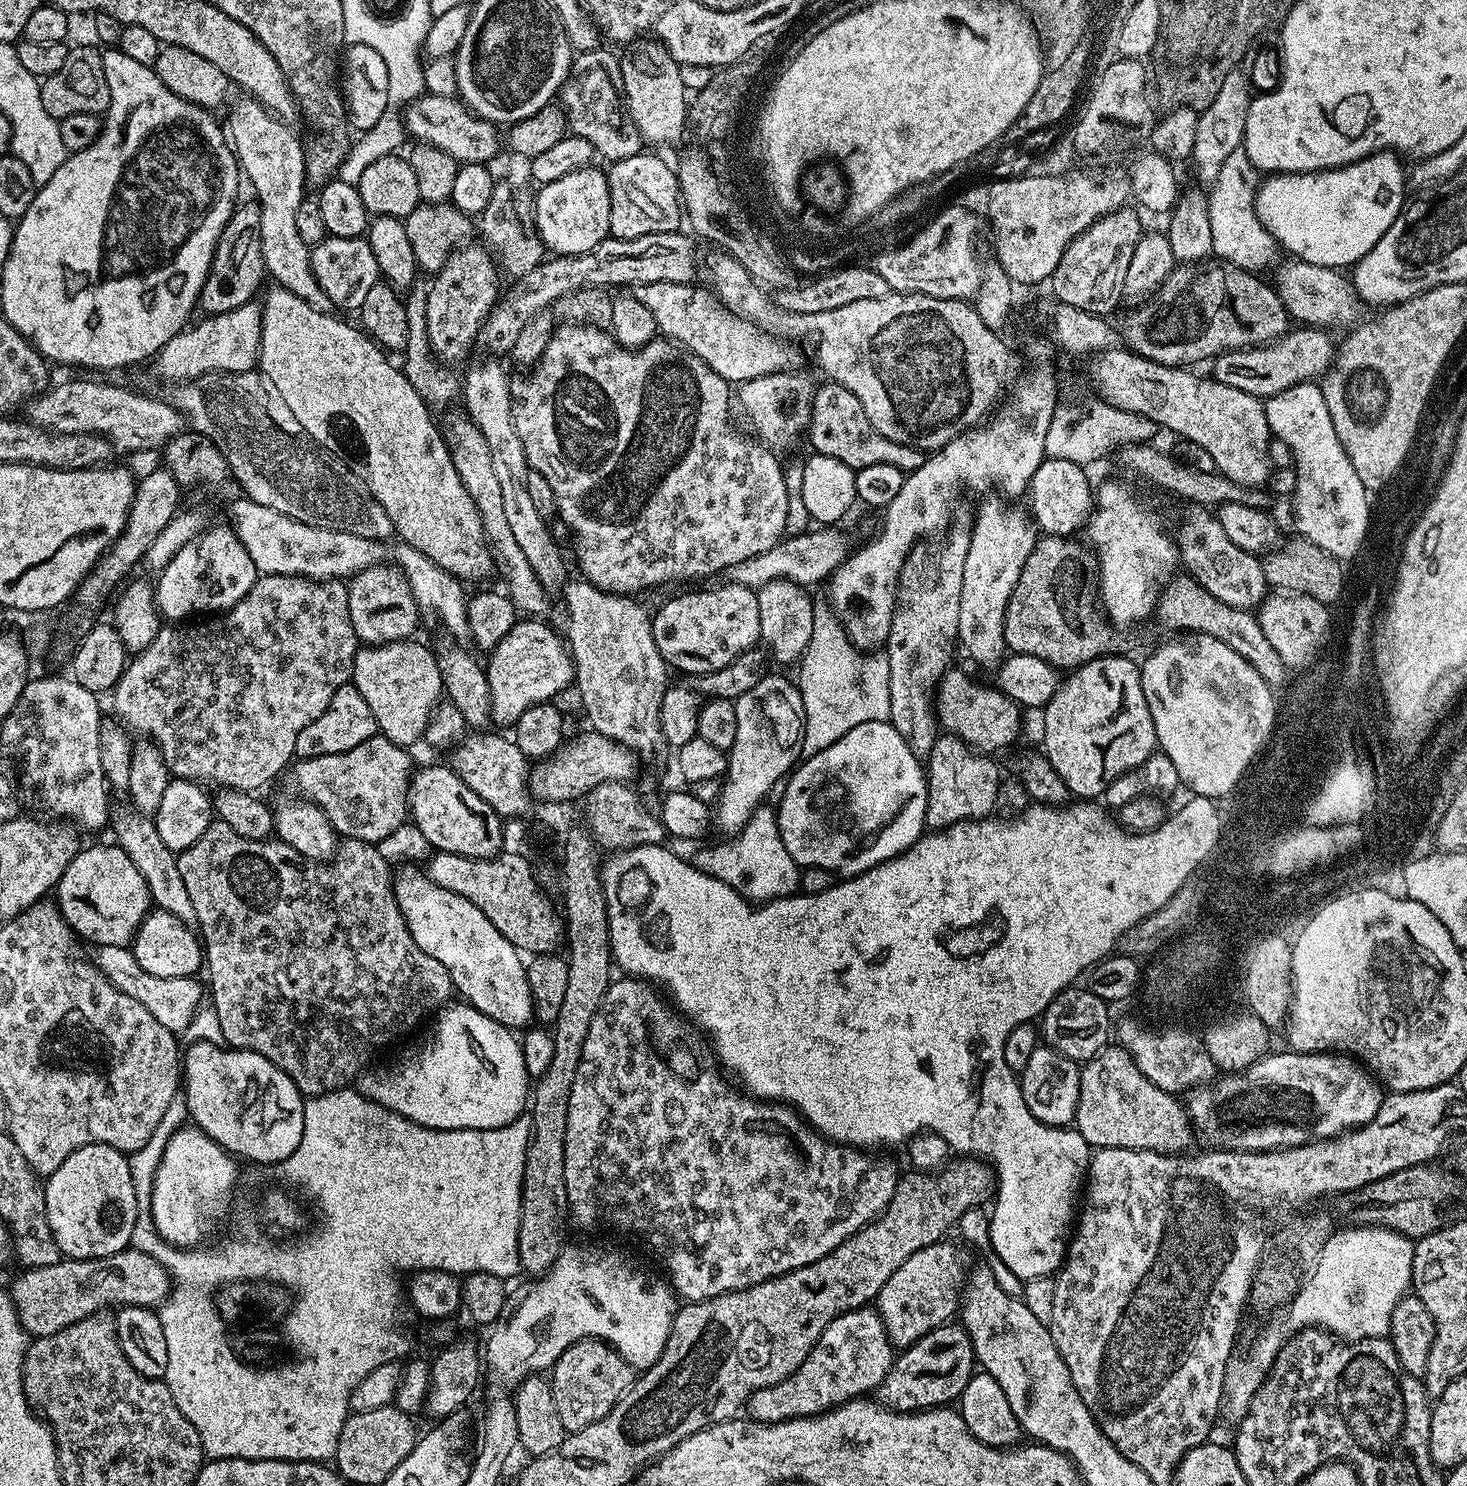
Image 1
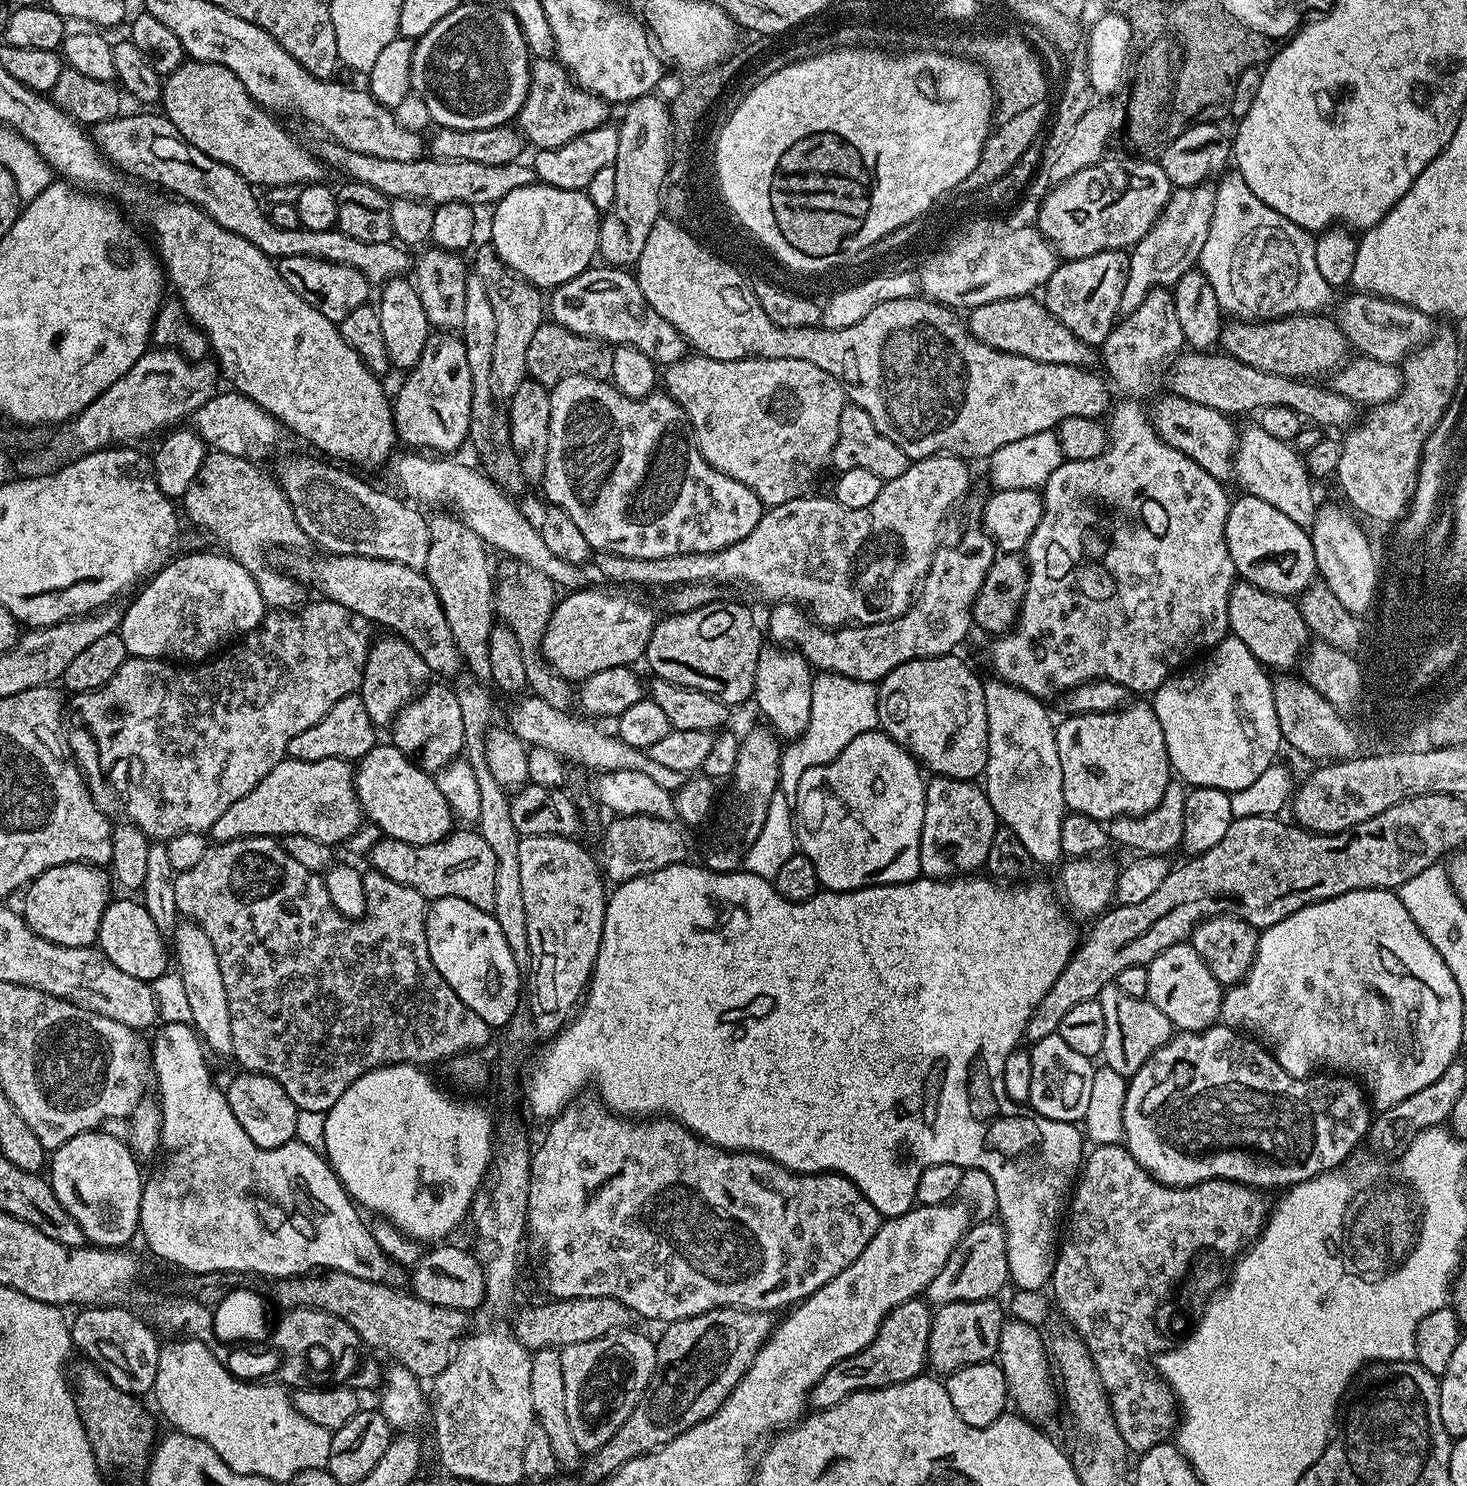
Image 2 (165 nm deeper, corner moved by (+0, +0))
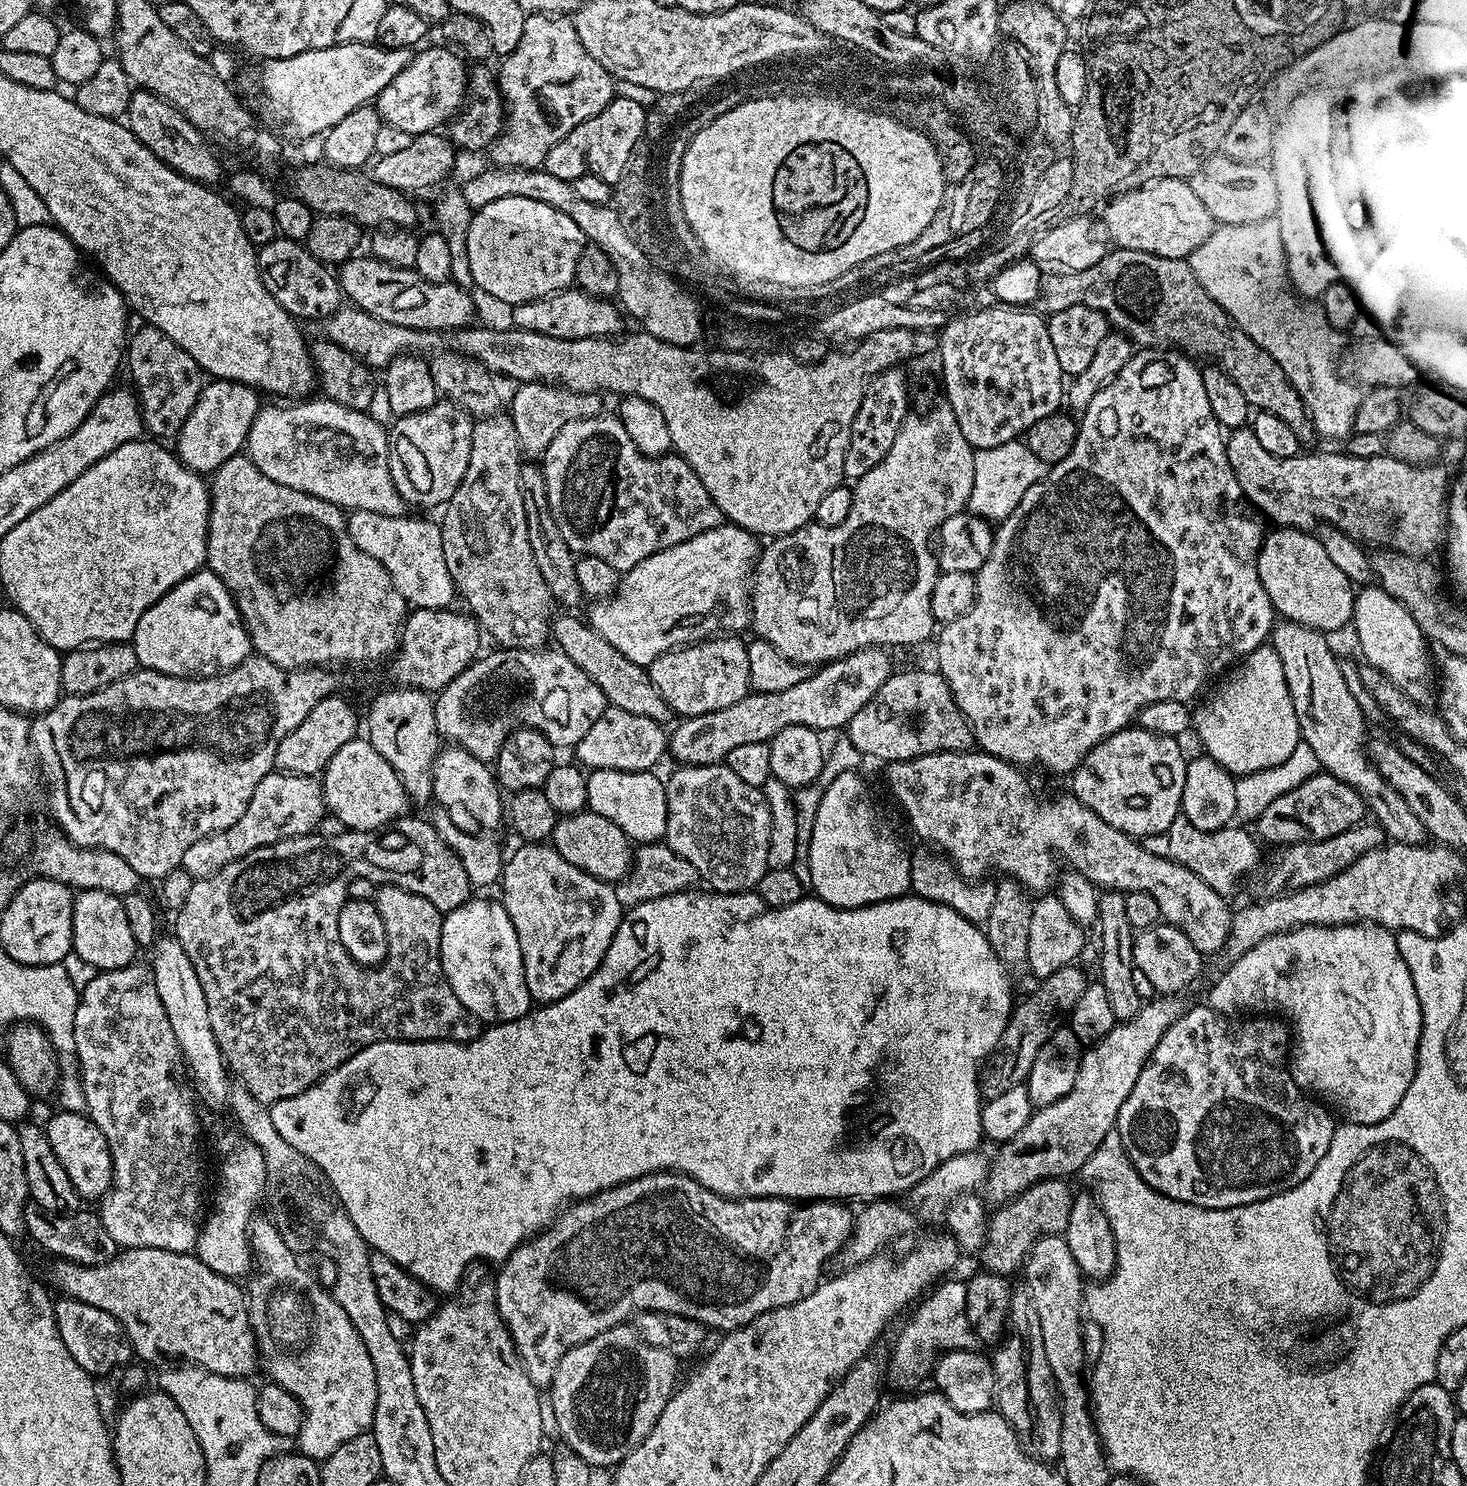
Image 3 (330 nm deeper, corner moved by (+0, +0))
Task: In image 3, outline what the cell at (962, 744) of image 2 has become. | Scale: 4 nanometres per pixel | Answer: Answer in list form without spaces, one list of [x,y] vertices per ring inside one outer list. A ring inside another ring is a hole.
[[[895,671],[892,677],[885,682],[878,694],[850,722],[846,725],[846,738],[855,746],[861,757],[873,756],[883,762],[895,762],[898,760],[913,760],[926,754],[935,752],[966,752],[973,747],[972,731],[958,706],[954,702],[954,694],[950,686],[945,682],[939,671],[932,672],[900,672]]]

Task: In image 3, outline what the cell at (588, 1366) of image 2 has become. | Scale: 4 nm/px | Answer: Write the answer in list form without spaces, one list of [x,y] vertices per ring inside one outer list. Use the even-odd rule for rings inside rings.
[[[632,1326],[611,1328],[566,1350],[550,1385],[550,1416],[556,1419],[556,1428],[564,1439],[561,1441],[593,1469],[611,1469],[619,1464],[647,1438],[650,1430],[654,1430],[662,1410],[666,1410],[666,1402],[678,1387],[676,1364],[677,1357],[658,1346],[647,1344]]]

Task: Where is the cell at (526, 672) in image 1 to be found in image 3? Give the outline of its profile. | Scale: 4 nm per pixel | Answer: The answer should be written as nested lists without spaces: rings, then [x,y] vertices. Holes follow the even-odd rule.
[[[721,522],[714,530],[706,530],[686,542],[678,542],[678,546],[642,558],[638,566],[621,575],[620,584],[611,596],[591,605],[586,623],[615,650],[643,666],[653,664],[667,652],[713,639],[717,633],[740,634],[750,624],[750,581],[757,555],[757,537],[737,524]]]

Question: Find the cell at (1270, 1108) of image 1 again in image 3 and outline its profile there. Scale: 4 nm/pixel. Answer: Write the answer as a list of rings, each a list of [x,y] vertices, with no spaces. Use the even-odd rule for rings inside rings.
[[[1210,1006],[1203,1007],[1189,1007],[1166,1030],[1166,1034],[1162,1034],[1158,1046],[1154,1046],[1151,1058],[1145,1062],[1142,1074],[1138,1074],[1138,1082],[1134,1082],[1134,1090],[1130,1090],[1130,1098],[1126,1098],[1126,1102],[1122,1102],[1122,1110],[1118,1114],[1114,1130],[1120,1136],[1122,1146],[1130,1158],[1130,1162],[1138,1170],[1140,1177],[1154,1190],[1158,1190],[1178,1202],[1186,1202],[1199,1208],[1233,1208],[1234,1206],[1262,1202],[1266,1198],[1278,1195],[1279,1192],[1285,1192],[1298,1186],[1298,1182],[1302,1182],[1312,1173],[1314,1166],[1318,1166],[1318,1162],[1322,1162],[1322,1154],[1326,1154],[1326,1150],[1330,1150],[1330,1142],[1334,1138],[1338,1124],[1337,1121],[1332,1121],[1331,1114],[1327,1112],[1329,1109],[1323,1103],[1317,1102],[1292,1081],[1288,1061],[1290,1028],[1283,1019],[1248,1018],[1252,1020],[1240,1020],[1241,1018],[1223,1016],[1221,1012],[1215,1012]]]

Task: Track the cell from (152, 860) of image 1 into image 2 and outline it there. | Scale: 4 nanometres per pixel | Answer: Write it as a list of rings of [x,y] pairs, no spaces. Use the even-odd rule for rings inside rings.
[[[181,919],[176,925],[174,939],[174,964],[186,986],[187,1001],[190,1002],[191,1025],[202,1037],[203,1043],[211,1047],[220,1056],[232,1056],[232,1035],[230,1034],[230,1006],[226,1002],[226,982],[222,982],[222,966],[218,966],[218,954],[214,954],[214,942],[206,938],[206,930],[202,930],[192,920]]]

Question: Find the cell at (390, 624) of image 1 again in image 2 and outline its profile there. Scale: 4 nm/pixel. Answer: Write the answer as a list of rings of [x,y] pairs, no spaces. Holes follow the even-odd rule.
[[[384,634],[381,640],[380,637],[373,639],[368,650],[364,680],[360,683],[358,694],[362,698],[362,706],[366,706],[366,714],[370,714],[370,722],[388,726],[429,683],[430,673],[426,662],[422,662],[422,654],[418,654],[418,650],[414,650],[414,646],[407,644],[401,636]]]

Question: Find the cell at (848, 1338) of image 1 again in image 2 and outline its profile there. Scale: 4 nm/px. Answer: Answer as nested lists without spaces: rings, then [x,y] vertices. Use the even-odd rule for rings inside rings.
[[[920,1298],[907,1300],[902,1302],[902,1306],[890,1310],[870,1346],[830,1366],[830,1370],[822,1374],[822,1378],[812,1387],[812,1393],[808,1396],[809,1405],[816,1410],[829,1408],[855,1392],[864,1392],[867,1388],[884,1388],[888,1384],[901,1384],[921,1375],[926,1368],[933,1315],[933,1309]]]

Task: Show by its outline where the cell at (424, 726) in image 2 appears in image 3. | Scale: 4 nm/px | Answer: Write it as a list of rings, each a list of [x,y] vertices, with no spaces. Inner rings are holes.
[[[444,746],[437,752],[432,767],[432,795],[435,803],[444,808],[446,814],[450,814],[450,818],[467,832],[495,833],[494,830],[499,826],[500,820],[502,824],[506,816],[506,804],[503,799],[500,801],[502,789],[496,782],[495,771],[485,761],[474,758],[465,748],[459,746]]]

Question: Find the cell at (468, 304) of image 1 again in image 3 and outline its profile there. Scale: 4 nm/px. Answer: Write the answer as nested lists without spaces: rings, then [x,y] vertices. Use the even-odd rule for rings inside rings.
[[[437,402],[421,412],[397,416],[391,422],[388,457],[398,494],[409,505],[417,504],[420,508],[439,509],[447,505],[470,462],[473,417],[453,403]]]

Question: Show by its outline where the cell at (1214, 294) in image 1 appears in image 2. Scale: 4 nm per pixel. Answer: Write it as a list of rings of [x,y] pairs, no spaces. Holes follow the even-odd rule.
[[[1297,314],[1281,320],[1245,322],[1233,319],[1220,329],[1219,347],[1246,366],[1293,378],[1324,378],[1335,373],[1350,356],[1350,345],[1339,324],[1328,314]]]

